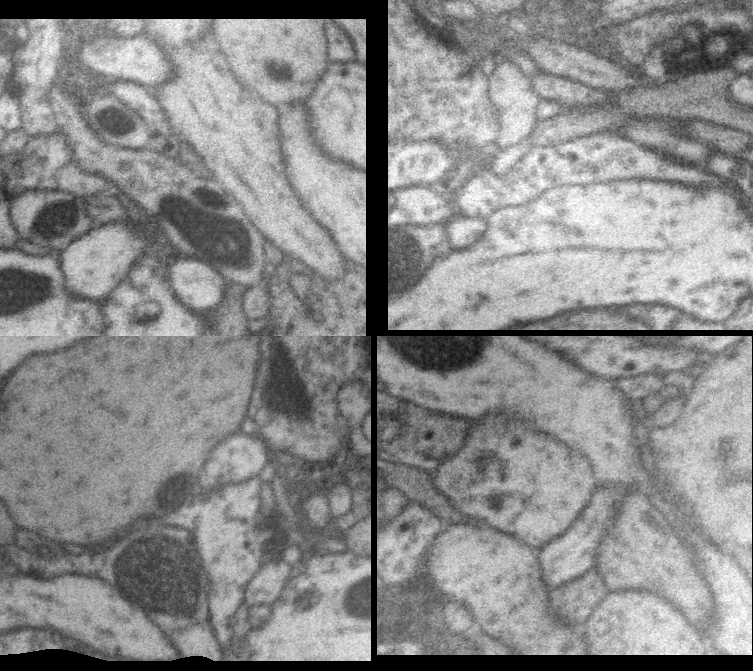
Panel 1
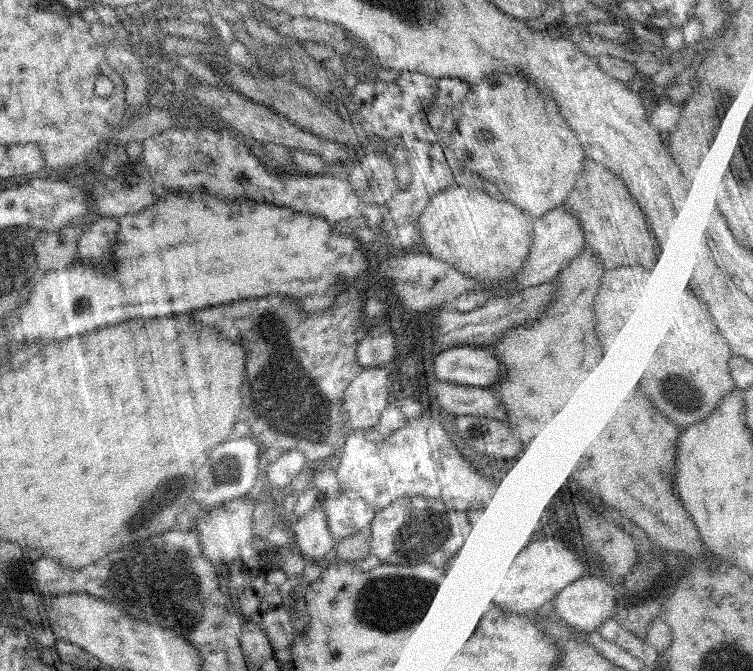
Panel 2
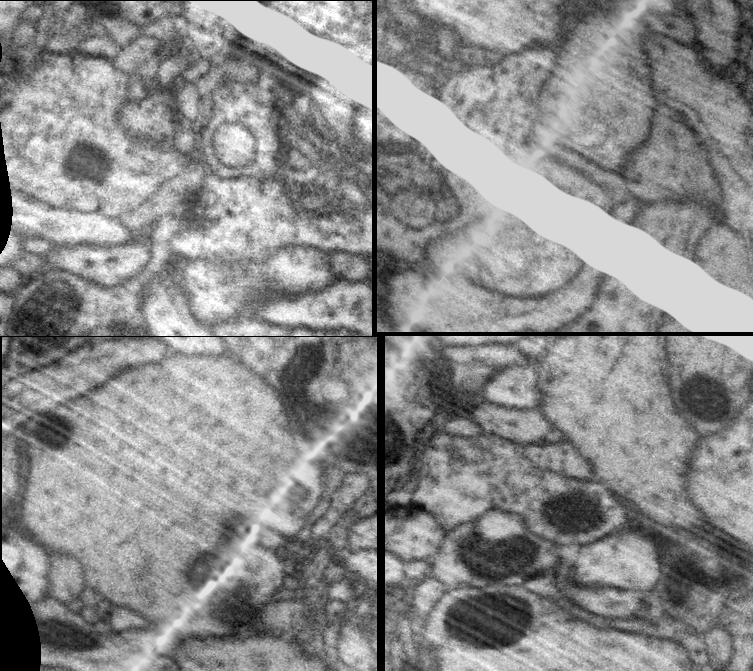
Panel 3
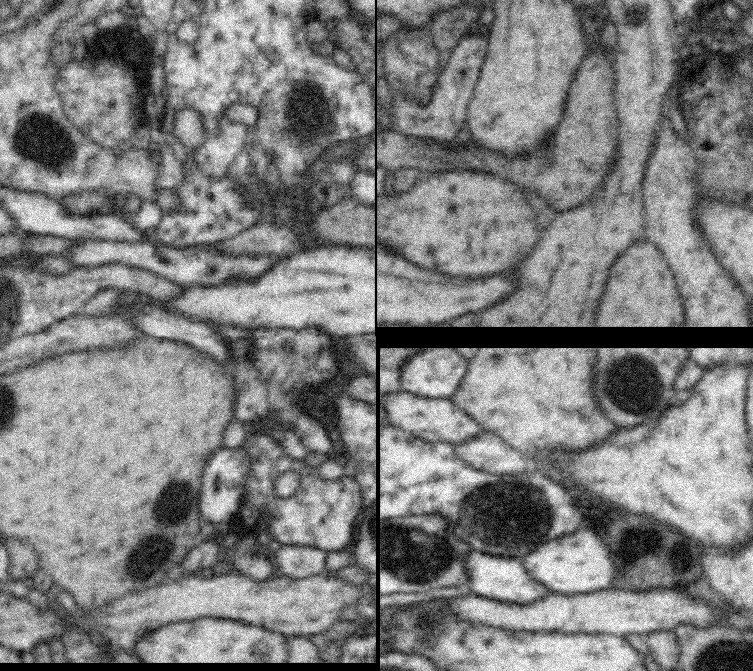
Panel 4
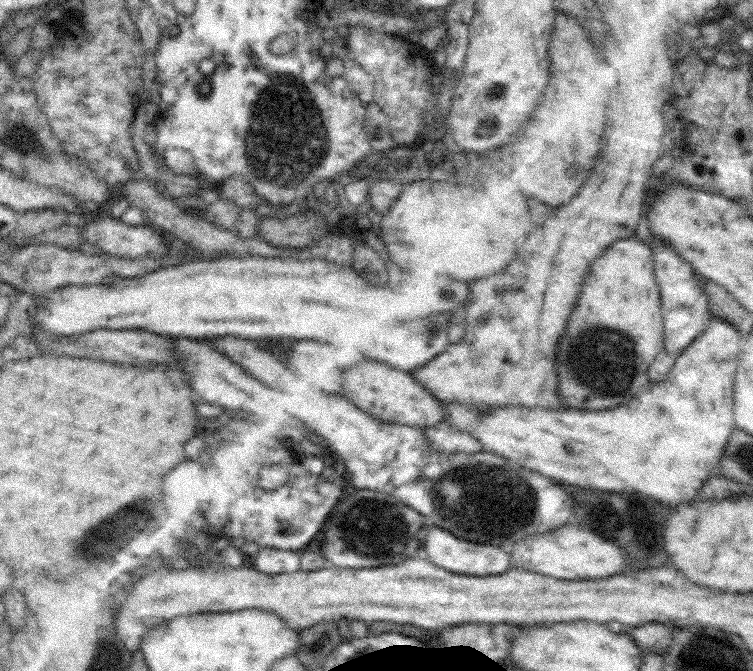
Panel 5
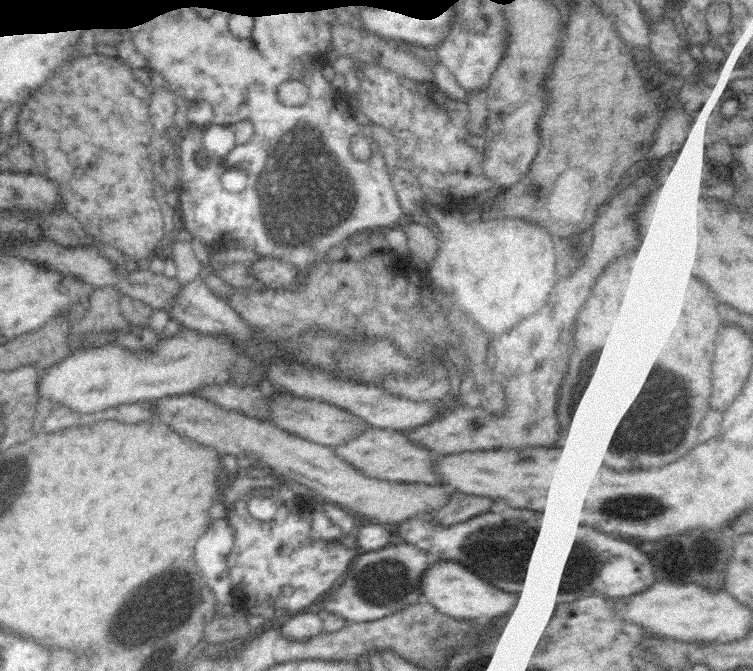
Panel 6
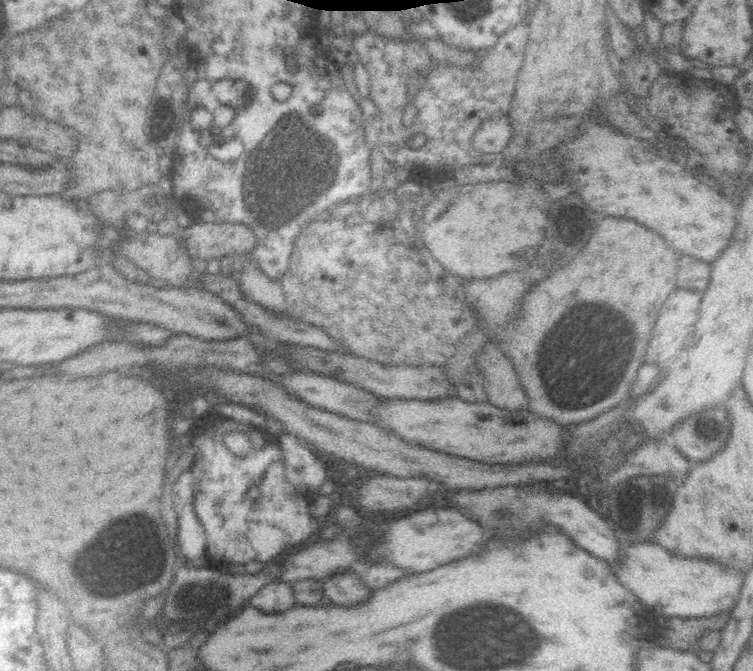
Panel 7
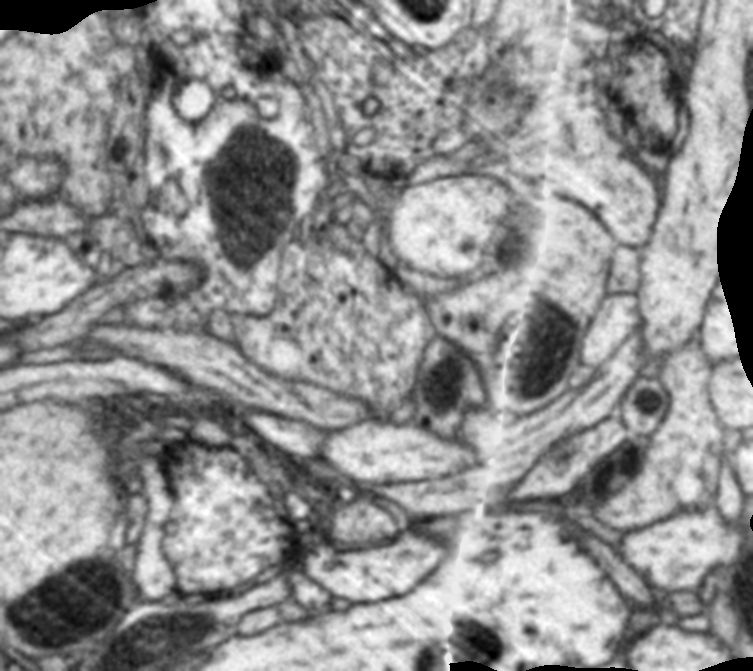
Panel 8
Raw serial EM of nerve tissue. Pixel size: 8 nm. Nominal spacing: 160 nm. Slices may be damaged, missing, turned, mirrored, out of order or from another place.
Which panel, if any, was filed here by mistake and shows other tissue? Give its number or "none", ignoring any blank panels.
none

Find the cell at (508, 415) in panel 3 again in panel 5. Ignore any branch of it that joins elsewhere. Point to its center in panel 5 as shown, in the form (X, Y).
(395, 397)

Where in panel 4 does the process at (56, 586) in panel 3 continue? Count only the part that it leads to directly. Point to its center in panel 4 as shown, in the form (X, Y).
(24, 560)

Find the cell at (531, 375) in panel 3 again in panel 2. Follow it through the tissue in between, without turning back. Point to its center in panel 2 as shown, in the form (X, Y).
(474, 366)

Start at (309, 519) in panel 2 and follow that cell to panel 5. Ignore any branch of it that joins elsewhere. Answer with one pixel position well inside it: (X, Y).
(269, 562)

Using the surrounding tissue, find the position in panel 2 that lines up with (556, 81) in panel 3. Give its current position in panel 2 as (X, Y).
(473, 90)

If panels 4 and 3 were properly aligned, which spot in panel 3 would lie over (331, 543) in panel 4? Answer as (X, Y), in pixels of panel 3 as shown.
(399, 561)

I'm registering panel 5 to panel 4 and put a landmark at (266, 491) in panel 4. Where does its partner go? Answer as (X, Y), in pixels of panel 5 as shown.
(247, 484)

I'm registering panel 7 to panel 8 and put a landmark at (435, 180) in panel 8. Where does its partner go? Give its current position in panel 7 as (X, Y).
(479, 185)

